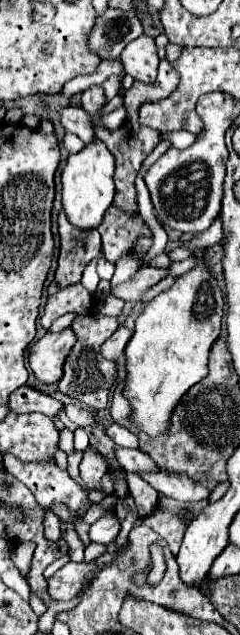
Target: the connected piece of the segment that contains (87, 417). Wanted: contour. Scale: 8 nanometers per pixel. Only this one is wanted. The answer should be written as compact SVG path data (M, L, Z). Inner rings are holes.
M68 404L66 406L66 416L76 424L76 426L90 426L94 422L94 416L88 408L78 406L78 404Z

